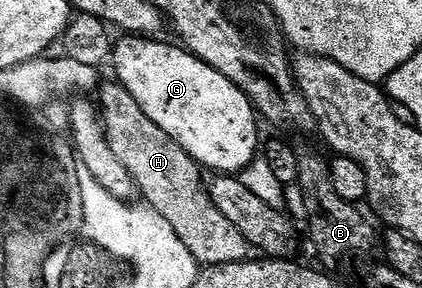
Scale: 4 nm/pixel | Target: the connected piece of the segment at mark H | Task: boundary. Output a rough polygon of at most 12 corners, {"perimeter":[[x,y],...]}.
{"perimeter":[[124,86],[98,91],[142,201],[200,267],[248,261],[199,163]]}

